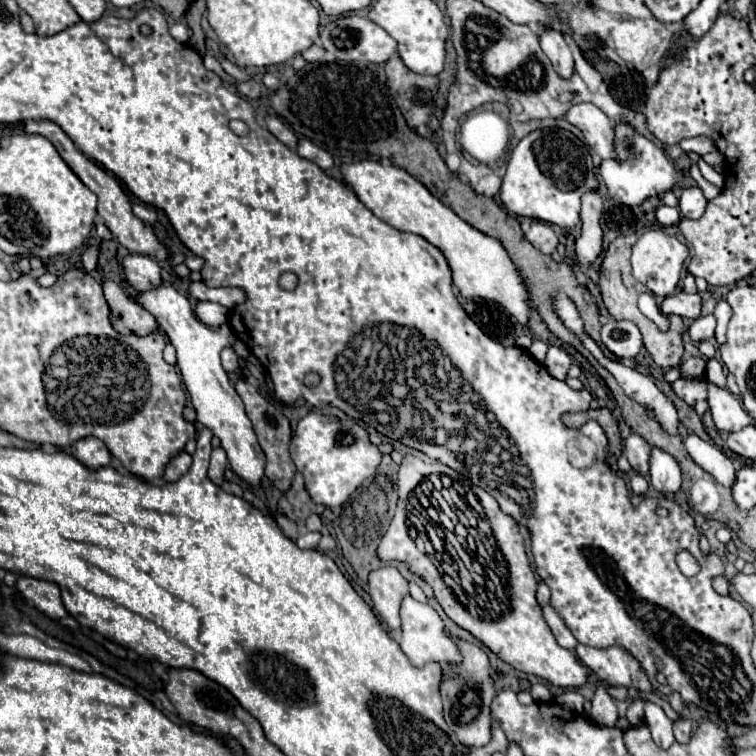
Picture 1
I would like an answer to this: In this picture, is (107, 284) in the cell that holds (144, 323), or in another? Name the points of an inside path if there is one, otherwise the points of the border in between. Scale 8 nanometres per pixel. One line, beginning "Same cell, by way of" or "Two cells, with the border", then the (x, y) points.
Same cell, by way of (142, 323)

